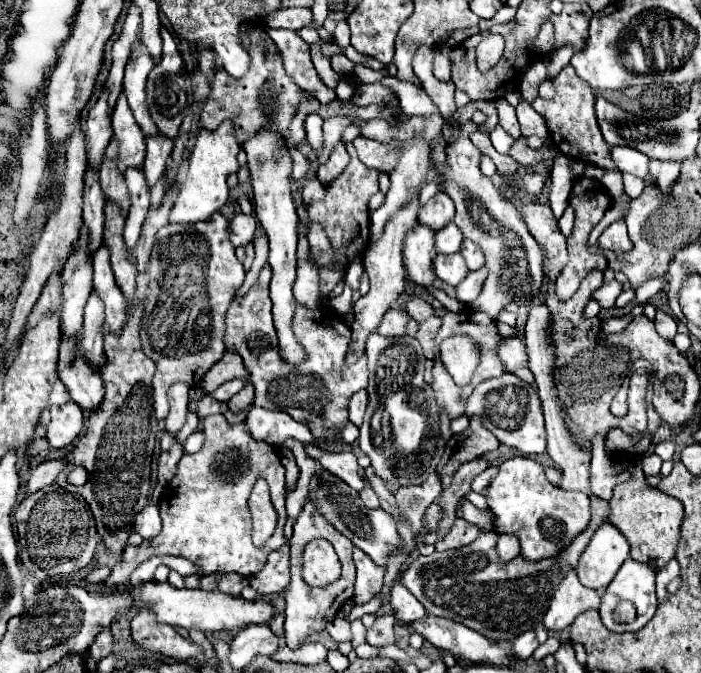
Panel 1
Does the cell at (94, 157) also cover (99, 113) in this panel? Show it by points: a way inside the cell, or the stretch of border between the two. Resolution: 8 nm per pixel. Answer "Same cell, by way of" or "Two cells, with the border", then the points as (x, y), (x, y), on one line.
Same cell, by way of (94, 135)

